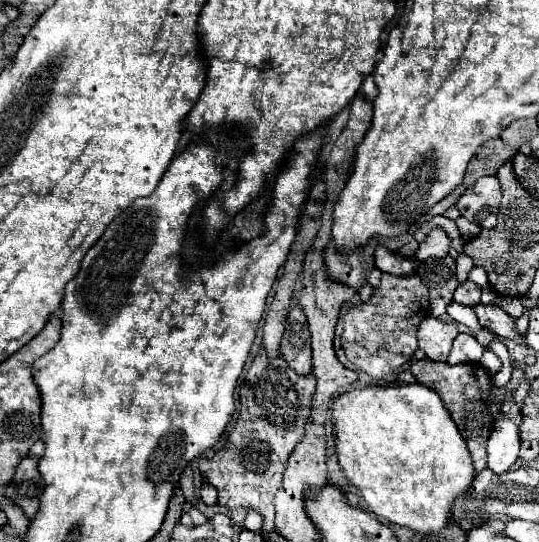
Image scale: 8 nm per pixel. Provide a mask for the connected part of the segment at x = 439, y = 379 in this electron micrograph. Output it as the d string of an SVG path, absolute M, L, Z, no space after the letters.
M421 359L421 361L413 361L409 369L419 383L423 383L427 387L433 387L441 395L445 407L453 415L455 425L459 427L461 435L467 441L469 453L473 457L475 473L485 469L485 465L487 465L487 439L489 439L489 433L491 433L491 427L493 427L493 419L495 419L497 411L501 409L499 401L501 401L501 397L505 397L509 393L509 389L519 385L519 381L523 379L523 371L513 369L513 379L511 379L509 387L493 389L491 377L485 373L485 369L479 363L465 363L465 365L451 367L447 363L435 363L431 359Z

